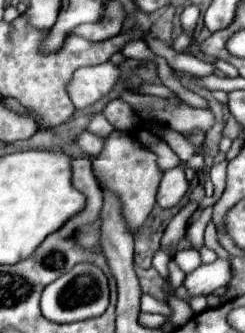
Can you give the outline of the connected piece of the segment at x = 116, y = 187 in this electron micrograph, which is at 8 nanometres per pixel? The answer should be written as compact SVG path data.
M114 131L108 135L102 153L98 155L98 159L94 157L92 163L94 163L96 175L100 175L98 185L108 187L110 191L116 191L116 195L120 195L120 201L124 205L124 217L134 231L144 221L144 217L148 217L148 213L152 211L152 207L156 203L156 191L158 191L158 185L160 185L162 175L164 175L158 169L156 155L150 149L142 147L128 133Z

